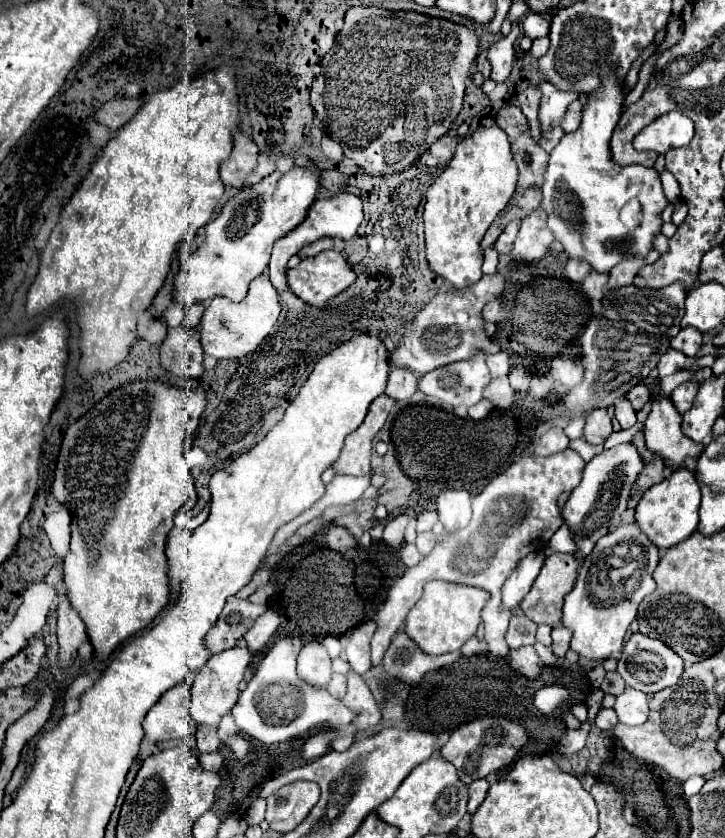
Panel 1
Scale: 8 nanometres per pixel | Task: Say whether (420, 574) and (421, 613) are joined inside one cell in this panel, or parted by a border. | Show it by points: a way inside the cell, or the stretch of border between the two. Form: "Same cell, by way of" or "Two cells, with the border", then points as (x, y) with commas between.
Two cells, with the border (402, 628), (408, 617), (408, 612), (422, 597), (424, 586), (430, 580), (445, 580), (446, 582), (475, 586)

